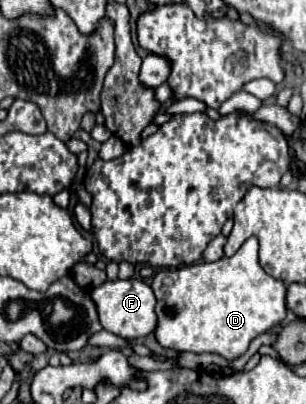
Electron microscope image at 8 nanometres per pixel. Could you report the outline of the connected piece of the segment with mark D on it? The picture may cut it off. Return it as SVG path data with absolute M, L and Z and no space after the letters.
M249 237L233 257L163 269L155 275L151 289L157 297L159 317L155 337L165 349L217 353L227 361L241 357L257 335L277 327L287 313L287 285L261 269L255 237Z

